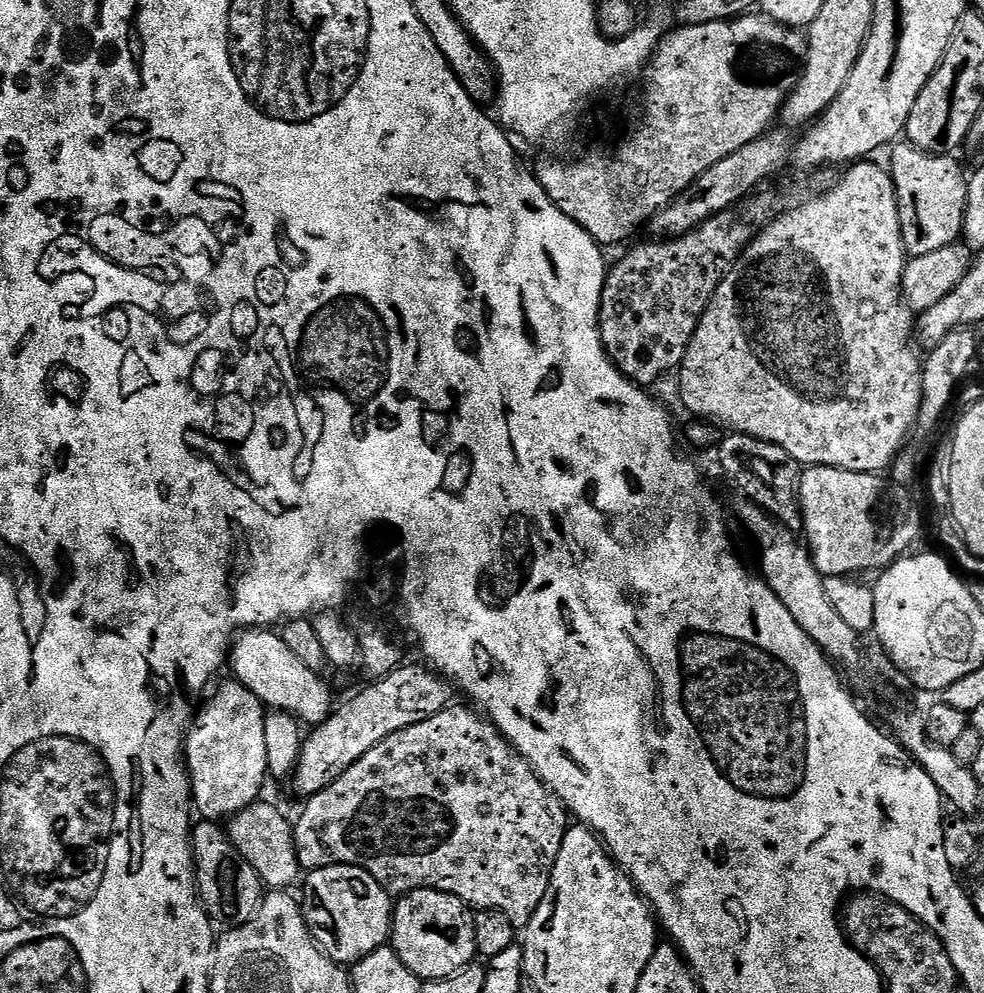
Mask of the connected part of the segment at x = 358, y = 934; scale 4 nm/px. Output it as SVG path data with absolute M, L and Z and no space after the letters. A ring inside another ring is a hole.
M324 864L320 868L311 869L303 881L303 888L304 920L308 924L308 929L312 931L313 938L316 939L316 945L336 964L341 966L357 964L359 960L366 958L366 954L389 943L392 934L393 897L357 864Z

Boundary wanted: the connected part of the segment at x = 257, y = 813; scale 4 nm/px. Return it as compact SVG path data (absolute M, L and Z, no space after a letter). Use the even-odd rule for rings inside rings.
M264 803L251 804L237 816L231 817L226 831L240 856L246 858L246 862L250 862L254 870L258 870L258 878L263 884L272 890L288 890L293 887L291 884L299 885L302 880L302 869L298 862L292 833L294 824L291 819L287 820L274 805Z

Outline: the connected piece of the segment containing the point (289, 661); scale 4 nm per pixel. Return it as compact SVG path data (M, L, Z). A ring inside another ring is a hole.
M249 628L235 637L230 653L230 666L234 668L235 679L242 686L246 686L264 704L265 709L278 712L288 712L295 716L304 726L317 726L327 720L334 711L332 704L332 692L324 685L324 676L321 673L310 670L293 652L290 646L286 646L283 635L276 636L272 630L263 628Z

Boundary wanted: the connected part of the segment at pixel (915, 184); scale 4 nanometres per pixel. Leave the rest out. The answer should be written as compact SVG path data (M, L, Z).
M907 142L897 143L891 152L890 175L896 187L898 222L905 253L909 257L934 254L934 250L957 243L964 230L968 193L968 176L960 169L959 162L948 156L952 154L923 152Z

